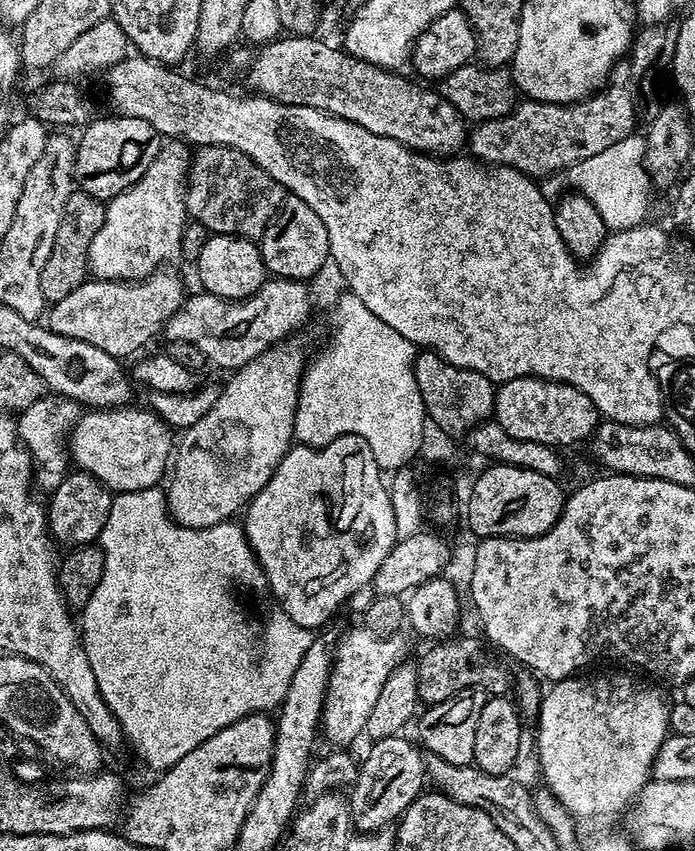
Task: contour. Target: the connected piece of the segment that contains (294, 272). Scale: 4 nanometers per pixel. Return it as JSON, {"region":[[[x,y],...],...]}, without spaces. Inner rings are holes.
{"region":[[[291,194],[285,195],[282,206],[276,211],[276,216],[260,235],[258,247],[265,269],[273,277],[282,280],[311,281],[311,276],[318,275],[323,270],[324,263],[327,265],[330,260],[330,238],[326,234],[326,226],[322,222],[322,218],[318,218],[318,214],[314,214],[314,210],[310,210],[310,206],[306,206],[306,202],[302,202],[302,198]]]}

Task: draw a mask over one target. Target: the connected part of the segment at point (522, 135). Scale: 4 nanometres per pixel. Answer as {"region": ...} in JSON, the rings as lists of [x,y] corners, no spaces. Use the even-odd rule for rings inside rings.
{"region":[[[616,70],[605,87],[572,104],[521,99],[508,116],[479,121],[467,137],[467,151],[472,151],[469,153],[485,165],[517,168],[533,178],[548,176],[551,172],[563,173],[637,131],[636,88],[638,92],[638,80],[636,84],[634,77],[623,76]]]}

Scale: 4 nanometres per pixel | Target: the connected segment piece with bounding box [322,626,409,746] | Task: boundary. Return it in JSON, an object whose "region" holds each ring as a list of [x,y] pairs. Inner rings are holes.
{"region":[[[363,626],[352,628],[340,641],[335,641],[332,669],[324,695],[322,736],[332,746],[348,746],[356,735],[363,733],[367,719],[396,665],[409,655],[408,644],[403,635],[376,636]]]}

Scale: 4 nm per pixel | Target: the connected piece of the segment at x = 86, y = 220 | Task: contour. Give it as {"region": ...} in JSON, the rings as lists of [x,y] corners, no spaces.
{"region":[[[73,190],[70,198],[66,198],[66,206],[62,210],[58,222],[58,234],[54,234],[54,246],[50,250],[50,258],[46,258],[46,266],[42,266],[42,294],[49,305],[57,304],[59,300],[66,298],[66,294],[78,290],[78,286],[84,283],[89,275],[88,251],[90,250],[90,242],[94,242],[94,234],[98,234],[98,230],[102,230],[104,210],[105,205],[98,198],[79,190]]]}

